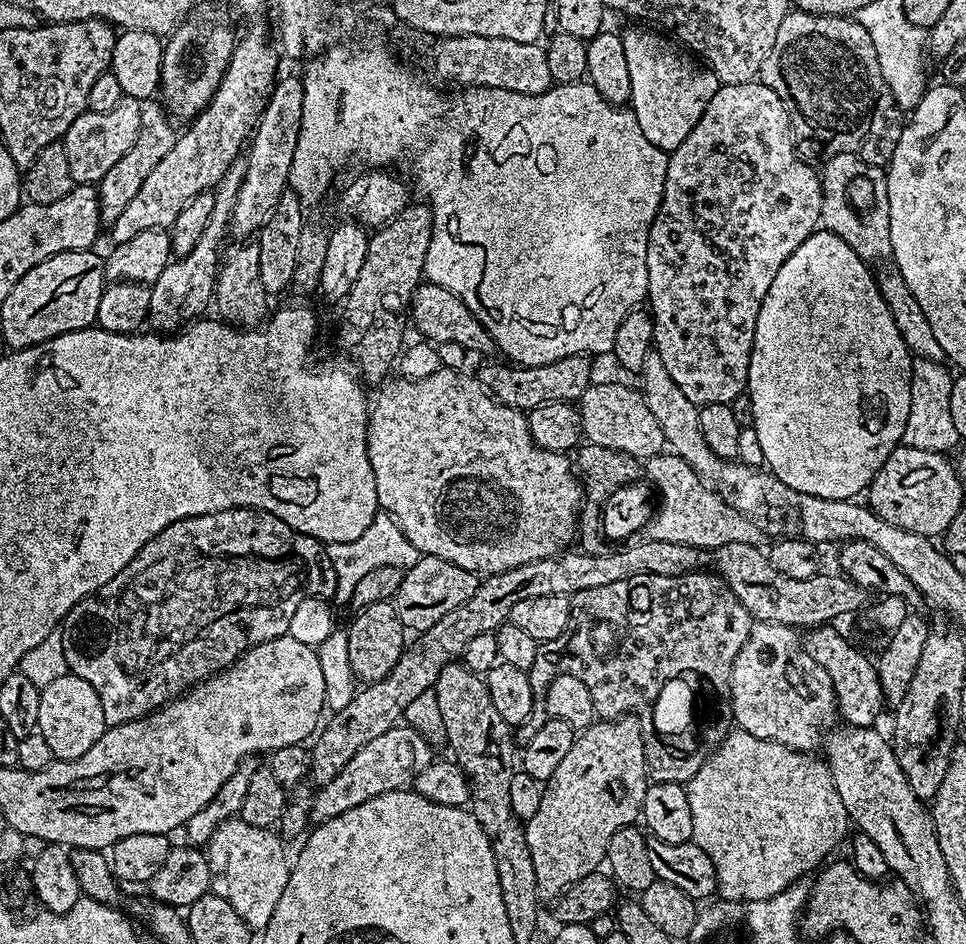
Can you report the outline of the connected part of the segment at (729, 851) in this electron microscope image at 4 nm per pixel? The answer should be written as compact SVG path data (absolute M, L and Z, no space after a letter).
M733 730L708 757L698 774L688 780L691 843L710 854L716 871L716 892L721 901L751 902L774 898L774 894L782 894L791 884L803 881L807 872L815 873L843 842L850 829L848 811L842 806L838 786L834 786L827 763L814 757L790 750L778 742Z

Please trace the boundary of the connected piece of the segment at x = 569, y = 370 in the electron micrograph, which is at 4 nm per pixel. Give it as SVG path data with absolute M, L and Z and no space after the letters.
M591 355L567 356L558 362L526 368L511 363L484 364L478 371L478 379L502 404L511 408L531 410L539 404L549 404L551 400L579 401L580 395L594 383Z

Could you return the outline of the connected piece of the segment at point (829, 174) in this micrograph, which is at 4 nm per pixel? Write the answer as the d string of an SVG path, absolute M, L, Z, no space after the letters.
M837 152L827 157L828 161L822 168L822 183L824 197L820 218L823 227L829 232L838 234L842 242L846 242L865 262L880 260L884 262L892 255L890 246L890 198L888 197L888 178L885 169L878 164L872 164L863 155L854 152Z

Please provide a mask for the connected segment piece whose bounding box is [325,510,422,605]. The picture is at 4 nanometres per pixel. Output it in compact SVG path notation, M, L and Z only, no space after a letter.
M382 510L377 511L376 519L372 520L370 526L362 532L361 537L354 539L353 542L330 543L325 545L325 548L335 572L333 601L345 605L351 601L357 580L364 578L370 570L382 565L409 568L415 565L422 555L402 534L401 528L397 526L393 517Z

